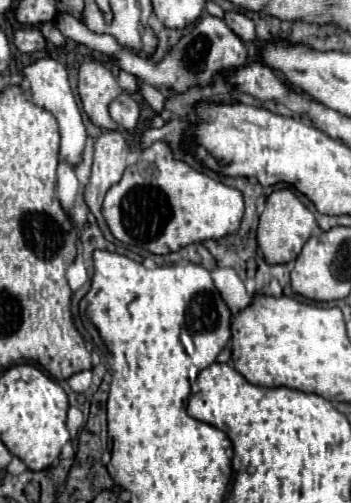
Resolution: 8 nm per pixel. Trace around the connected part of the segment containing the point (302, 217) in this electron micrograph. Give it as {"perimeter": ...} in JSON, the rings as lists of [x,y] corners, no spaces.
{"perimeter":[[[274,190],[266,198],[266,208],[260,214],[260,224],[258,224],[258,248],[264,252],[264,258],[268,264],[286,264],[294,260],[306,240],[312,236],[316,228],[316,218],[314,214],[300,202],[300,198],[292,190]]]}

